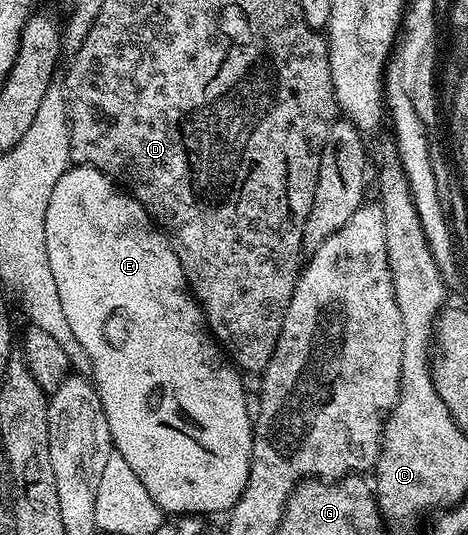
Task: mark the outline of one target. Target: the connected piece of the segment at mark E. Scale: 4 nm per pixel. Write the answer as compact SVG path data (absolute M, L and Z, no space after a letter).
M72 165L65 175L58 177L58 185L54 185L54 193L50 193L50 205L46 205L46 253L50 257L50 273L54 273L54 285L58 285L58 297L62 301L62 310L66 312L66 321L74 337L78 337L82 349L90 353L90 378L102 401L106 421L110 425L115 454L124 458L126 465L130 465L130 469L138 477L138 481L142 481L146 493L150 493L150 497L160 506L160 510L169 516L193 514L205 517L204 515L210 514L211 511L231 511L248 480L248 466L252 460L254 415L251 410L248 412L248 395L244 392L243 381L240 380L241 372L229 362L220 344L213 339L212 332L208 330L204 310L193 299L192 292L188 289L182 265L168 241L168 236L152 222L144 206L117 186L109 176L103 175L93 167Z

